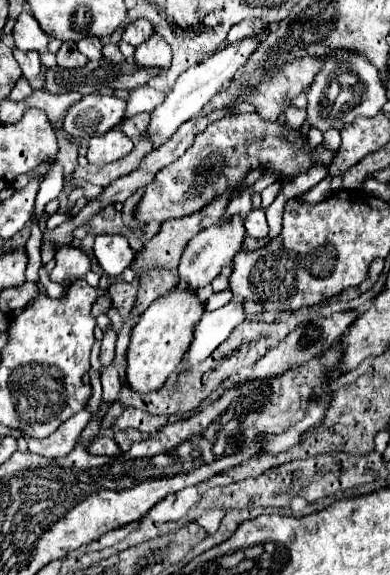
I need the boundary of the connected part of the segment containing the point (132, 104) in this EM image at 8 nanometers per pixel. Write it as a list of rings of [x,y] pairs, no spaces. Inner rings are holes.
[[[142,85],[142,89],[132,89],[130,95],[126,97],[128,109],[126,109],[122,121],[126,121],[126,117],[134,117],[138,113],[152,113],[162,103],[164,97],[166,97],[164,91],[152,89],[150,85]]]

